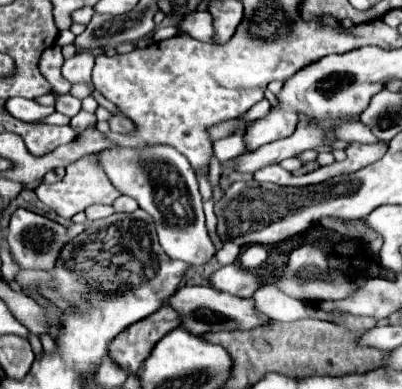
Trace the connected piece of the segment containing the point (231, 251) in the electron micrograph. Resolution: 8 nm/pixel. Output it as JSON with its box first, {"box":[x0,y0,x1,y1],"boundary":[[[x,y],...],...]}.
{"box":[215,241,241,265],"boundary":[[[227,241],[227,243],[223,243],[223,247],[221,247],[221,249],[217,249],[215,259],[219,261],[219,265],[235,263],[235,261],[237,261],[237,257],[239,257],[239,251],[241,251],[241,249],[239,249],[235,243]]]}

